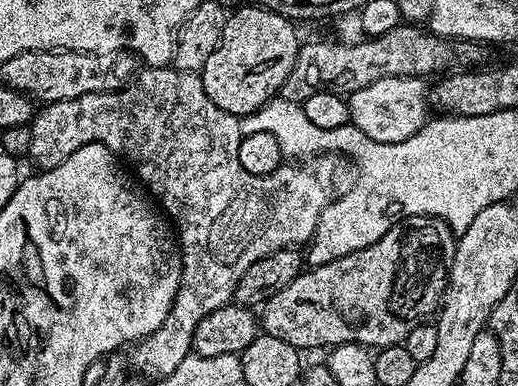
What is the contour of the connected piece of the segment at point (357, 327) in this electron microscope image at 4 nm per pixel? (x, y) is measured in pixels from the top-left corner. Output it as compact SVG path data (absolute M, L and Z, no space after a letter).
M405 216L403 220L393 224L390 230L386 230L386 234L382 234L382 238L378 238L378 242L374 242L362 250L354 250L354 254L346 254L334 262L326 262L317 268L309 267L307 270L301 271L300 276L294 278L294 282L290 282L290 286L282 286L282 290L278 290L278 294L274 294L274 298L267 300L259 309L259 327L267 335L282 338L282 342L290 342L290 346L301 350L307 350L307 348L328 350L337 344L362 344L369 350L379 350L395 344L403 344L404 339L410 334L410 330L414 330L414 326L429 323L437 315L444 292L448 288L448 271L452 268L457 239L457 233L453 232L452 227L436 216Z

